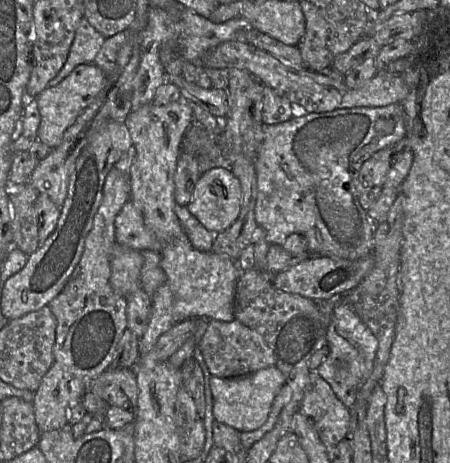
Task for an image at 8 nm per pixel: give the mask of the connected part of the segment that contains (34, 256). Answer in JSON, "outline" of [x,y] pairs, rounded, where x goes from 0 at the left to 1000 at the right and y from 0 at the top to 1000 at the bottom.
{"outline":[[[249,261],[193,289],[187,315],[171,337],[151,389],[144,434],[133,449],[127,486],[104,516],[67,551],[56,575],[16,603],[2,633],[2,674],[18,691],[107,661],[127,639],[187,540],[191,512],[222,443],[233,382],[269,337],[293,320],[289,285],[278,266]]]}

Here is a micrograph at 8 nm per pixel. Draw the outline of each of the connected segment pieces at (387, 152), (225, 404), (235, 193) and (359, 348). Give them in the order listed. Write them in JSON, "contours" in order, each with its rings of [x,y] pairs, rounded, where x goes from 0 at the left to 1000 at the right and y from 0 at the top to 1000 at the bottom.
{"contours":[[[[871,317],[847,322],[807,350],[789,400],[789,423],[802,447],[818,454],[844,421],[867,365]]],[[[604,788],[531,814],[469,812],[464,832],[473,860],[476,907],[502,916],[529,933],[553,933],[569,929],[591,909],[611,855],[633,832],[633,816],[616,790]]],[[[473,361],[442,384],[413,445],[460,497],[484,505],[524,477],[536,432],[531,389],[509,365]]],[[[760,641],[742,646],[740,676],[724,708],[722,730],[729,765],[700,803],[733,832],[749,860],[778,883],[791,866],[800,834],[827,801],[840,734]]]]}

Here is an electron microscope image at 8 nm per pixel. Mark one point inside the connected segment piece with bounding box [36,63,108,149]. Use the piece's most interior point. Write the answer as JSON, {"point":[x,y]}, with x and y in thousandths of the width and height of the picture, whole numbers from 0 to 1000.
{"point":[131,229]}

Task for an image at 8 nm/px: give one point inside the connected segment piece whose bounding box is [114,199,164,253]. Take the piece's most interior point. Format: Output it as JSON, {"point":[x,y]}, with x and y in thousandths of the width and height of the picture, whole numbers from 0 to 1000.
{"point":[289,497]}

